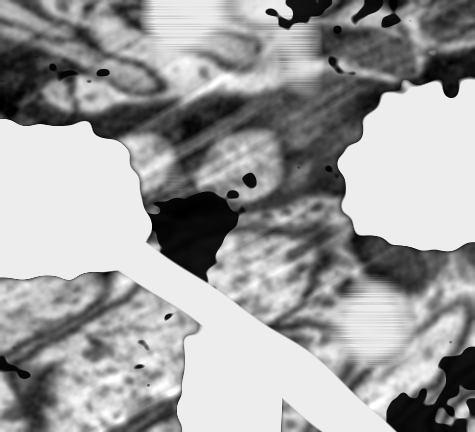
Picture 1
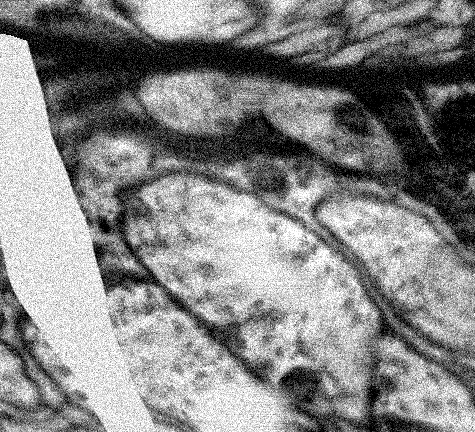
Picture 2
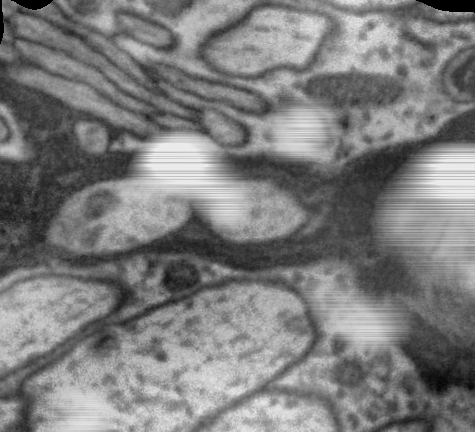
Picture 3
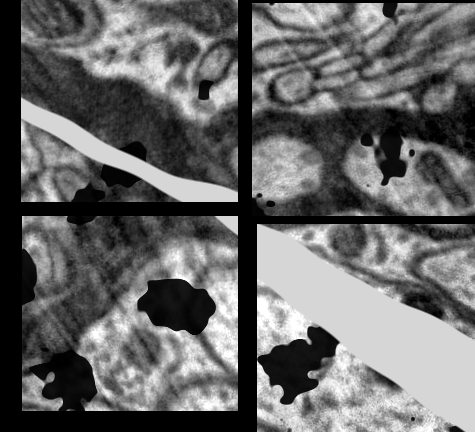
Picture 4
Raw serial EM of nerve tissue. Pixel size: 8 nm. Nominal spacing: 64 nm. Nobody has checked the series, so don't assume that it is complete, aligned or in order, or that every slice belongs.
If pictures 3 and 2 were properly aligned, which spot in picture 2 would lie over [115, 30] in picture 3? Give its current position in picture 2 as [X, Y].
[362, 5]

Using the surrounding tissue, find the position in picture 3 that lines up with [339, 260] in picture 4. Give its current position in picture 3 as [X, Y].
[182, 296]

